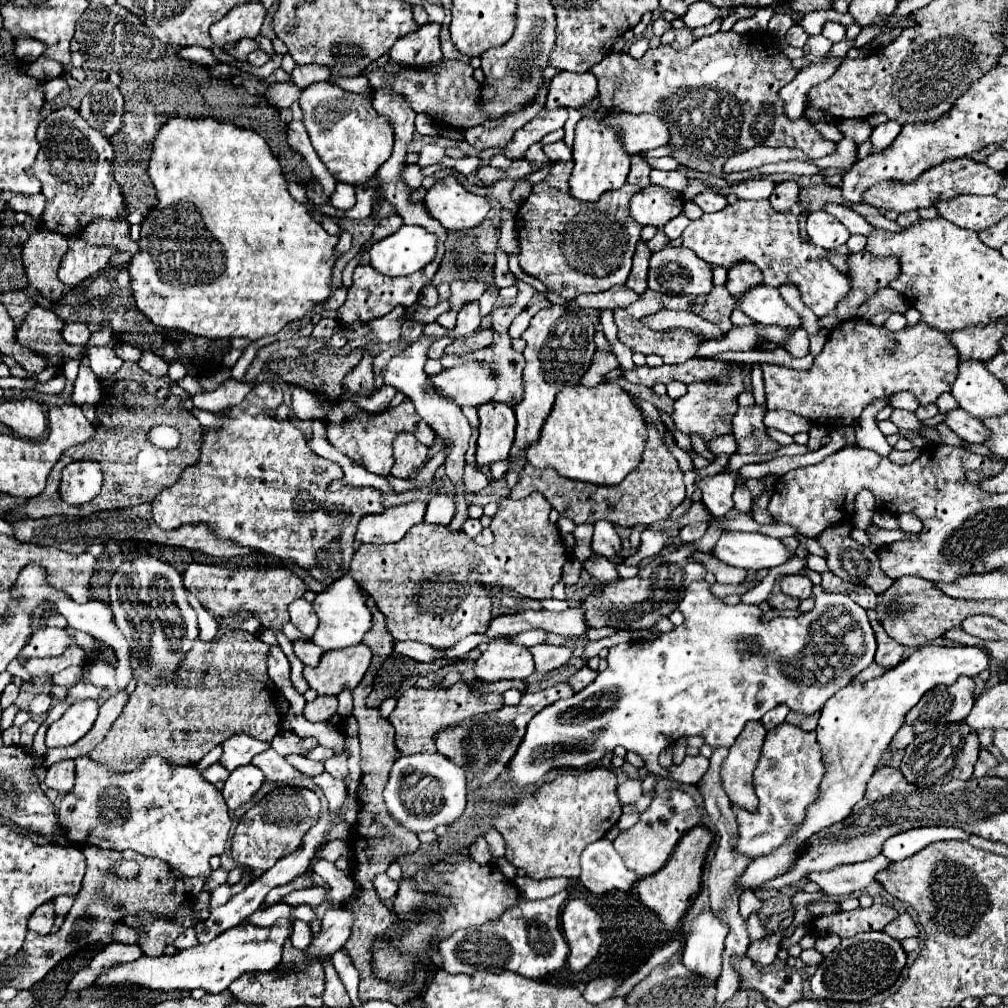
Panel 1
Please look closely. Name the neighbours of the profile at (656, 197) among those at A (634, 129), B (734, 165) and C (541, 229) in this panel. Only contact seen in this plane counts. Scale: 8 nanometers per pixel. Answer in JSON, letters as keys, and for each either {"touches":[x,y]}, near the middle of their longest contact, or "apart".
{"A":"apart","B":"apart","C":{"touches":[629,210]}}

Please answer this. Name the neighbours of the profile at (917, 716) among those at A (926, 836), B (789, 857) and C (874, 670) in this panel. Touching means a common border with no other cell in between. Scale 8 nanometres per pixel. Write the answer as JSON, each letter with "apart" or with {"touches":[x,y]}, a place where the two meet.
{"A":"apart","B":{"touches":[931,689]},"C":"apart"}

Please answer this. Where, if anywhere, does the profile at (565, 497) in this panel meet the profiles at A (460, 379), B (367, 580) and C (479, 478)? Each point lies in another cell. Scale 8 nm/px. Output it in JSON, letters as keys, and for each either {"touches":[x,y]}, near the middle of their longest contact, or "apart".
{"A":"apart","B":{"touches":[530,494]},"C":"apart"}

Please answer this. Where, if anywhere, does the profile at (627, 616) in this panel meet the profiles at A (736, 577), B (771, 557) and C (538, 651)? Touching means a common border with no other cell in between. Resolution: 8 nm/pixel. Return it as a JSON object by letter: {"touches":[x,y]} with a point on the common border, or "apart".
{"A":{"touches":[697,561]},"B":{"touches":[718,540]},"C":"apart"}

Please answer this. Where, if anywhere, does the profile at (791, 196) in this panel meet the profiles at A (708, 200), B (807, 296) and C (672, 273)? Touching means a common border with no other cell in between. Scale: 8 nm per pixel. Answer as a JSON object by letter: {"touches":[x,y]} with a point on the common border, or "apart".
{"A":"apart","B":{"touches":[777,209]},"C":"apart"}

